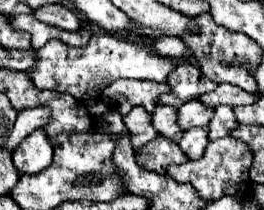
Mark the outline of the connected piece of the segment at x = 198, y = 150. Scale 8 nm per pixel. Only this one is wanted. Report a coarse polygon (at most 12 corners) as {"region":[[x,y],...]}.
{"region":[[206,126],[184,132],[178,146],[190,160],[200,160],[208,144]]}

